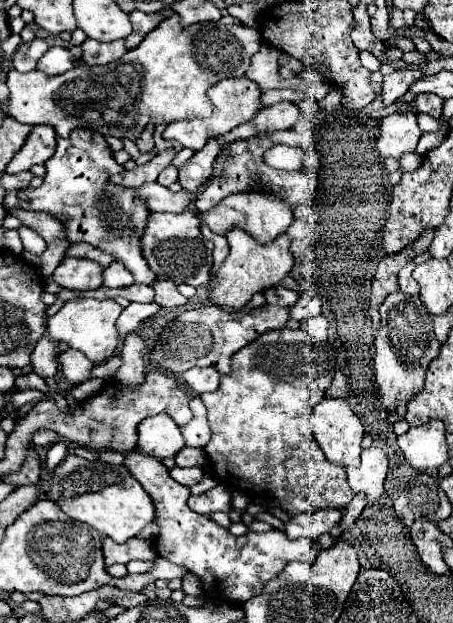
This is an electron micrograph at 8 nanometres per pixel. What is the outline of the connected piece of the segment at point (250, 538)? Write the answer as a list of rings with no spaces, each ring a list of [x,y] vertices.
[[[131,451],[125,455],[125,465],[153,499],[153,521],[159,525],[159,535],[155,539],[157,553],[197,575],[203,581],[205,591],[217,591],[229,603],[245,603],[247,599],[259,595],[265,583],[275,579],[289,561],[301,559],[299,555],[305,555],[305,563],[313,563],[321,553],[321,545],[317,541],[293,541],[277,529],[267,533],[249,531],[235,537],[229,533],[229,529],[219,527],[209,515],[199,515],[187,507],[187,499],[191,495],[189,487],[177,483],[161,459],[141,455],[141,451]]]

